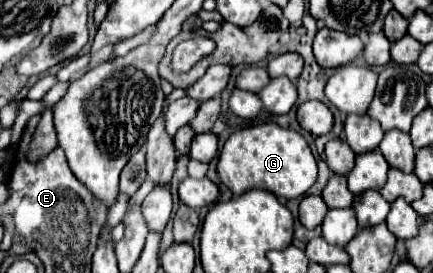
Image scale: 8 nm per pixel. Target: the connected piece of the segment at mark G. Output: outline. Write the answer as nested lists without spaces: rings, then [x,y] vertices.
[[[261,123],[229,135],[217,161],[217,173],[219,179],[233,191],[233,195],[261,187],[277,197],[295,199],[305,195],[315,183],[317,161],[301,133],[279,127],[275,123]]]

